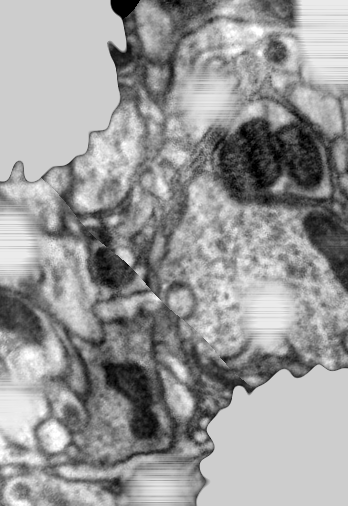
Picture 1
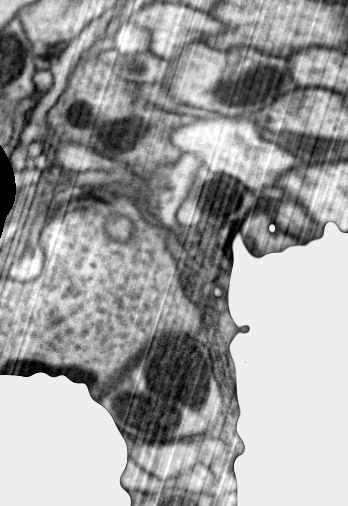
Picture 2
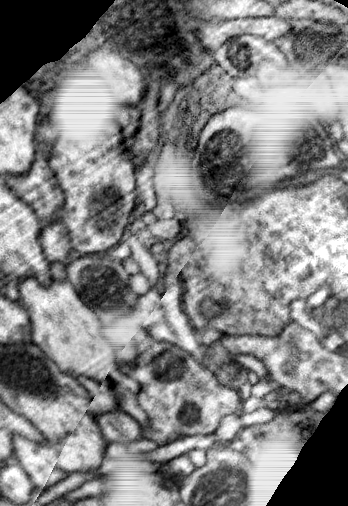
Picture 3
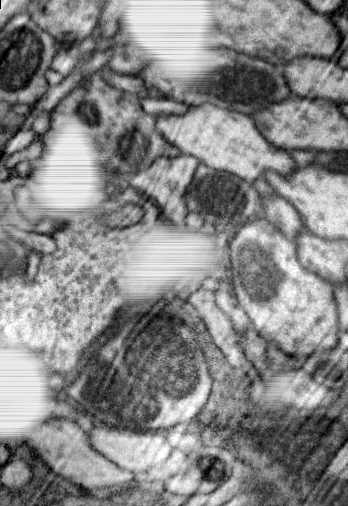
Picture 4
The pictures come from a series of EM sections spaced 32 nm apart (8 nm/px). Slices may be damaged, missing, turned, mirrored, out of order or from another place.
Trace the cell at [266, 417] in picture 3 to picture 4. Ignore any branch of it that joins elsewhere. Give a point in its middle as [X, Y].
[15, 144]

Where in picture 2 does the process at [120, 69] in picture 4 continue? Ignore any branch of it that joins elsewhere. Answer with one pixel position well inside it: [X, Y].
[138, 68]

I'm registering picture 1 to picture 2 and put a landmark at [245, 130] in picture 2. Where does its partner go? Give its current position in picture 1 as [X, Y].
[46, 292]

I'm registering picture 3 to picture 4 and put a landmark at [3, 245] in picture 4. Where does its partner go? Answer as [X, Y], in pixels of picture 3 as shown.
[337, 325]

